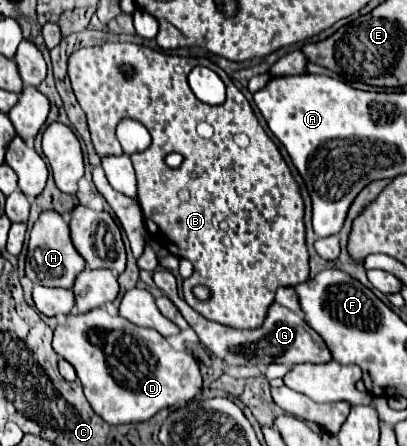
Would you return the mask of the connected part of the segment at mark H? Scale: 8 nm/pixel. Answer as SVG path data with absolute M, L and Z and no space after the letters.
M44 211L30 231L30 245L28 245L28 257L26 257L26 277L32 283L44 285L44 287L70 289L74 279L78 277L78 273L84 267L86 267L84 259L76 253L76 249L70 241L68 223L64 223L64 219L58 213Z

